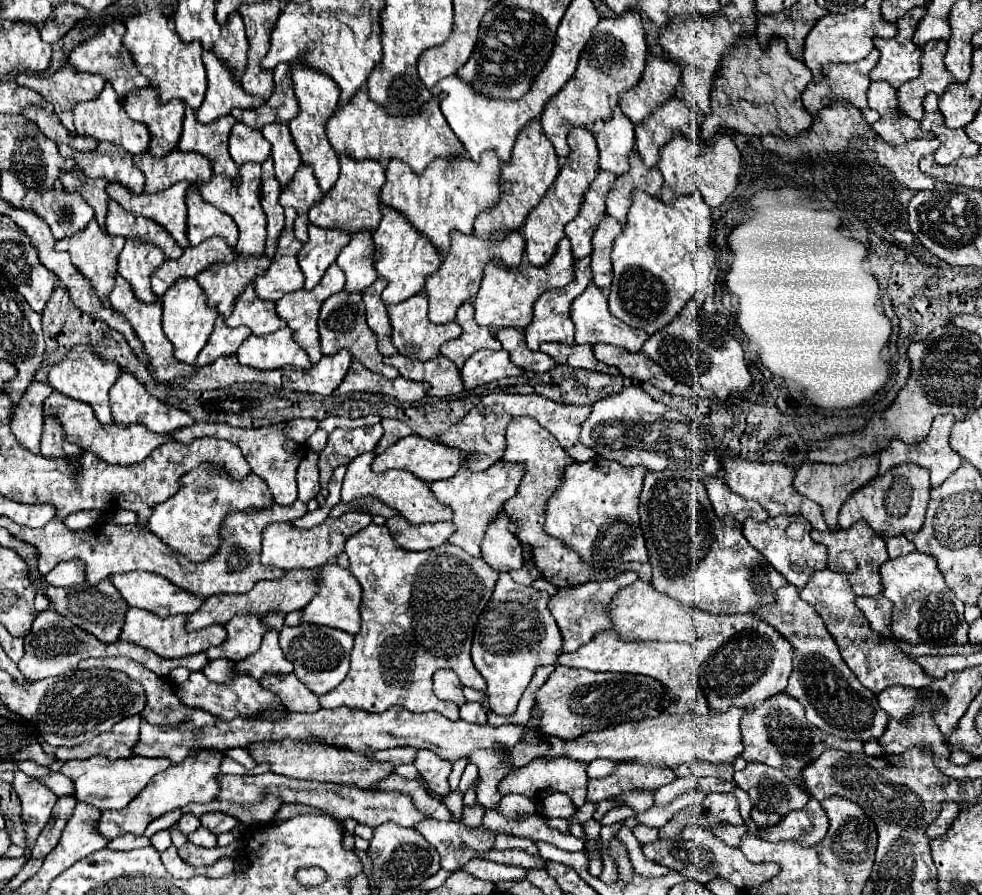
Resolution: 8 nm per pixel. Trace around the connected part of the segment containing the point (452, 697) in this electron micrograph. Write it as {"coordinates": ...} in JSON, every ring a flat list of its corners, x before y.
{"coordinates":[[438,669,434,673,434,693,444,701,454,701,459,707,466,702,462,695,460,679,452,671,446,671,446,669]]}

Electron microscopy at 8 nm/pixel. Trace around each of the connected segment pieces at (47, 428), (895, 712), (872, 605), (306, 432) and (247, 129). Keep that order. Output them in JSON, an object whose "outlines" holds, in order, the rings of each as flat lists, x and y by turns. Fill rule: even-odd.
{"outlines":[[[44,415,44,429,42,429,40,451,46,457,66,457,66,459,76,459,76,455,82,453,82,449,78,445,68,443,64,439,62,425,52,415]],[[886,687,886,691,878,693,878,705,896,719,906,719,914,713,914,707,918,703,918,689,912,687]],[[876,595,876,597,856,597,856,605,864,611,864,615,868,617,870,625,874,631,878,631,880,635,892,637,888,623,890,623,890,601]],[[292,419,288,421,286,427,286,435,298,443,306,443,308,437,318,429,318,421,316,419]],[[238,121,232,127,228,145,230,145,230,155,238,165,248,161,264,163,264,159,270,155,270,143,264,139,260,129,244,125,242,121]]]}

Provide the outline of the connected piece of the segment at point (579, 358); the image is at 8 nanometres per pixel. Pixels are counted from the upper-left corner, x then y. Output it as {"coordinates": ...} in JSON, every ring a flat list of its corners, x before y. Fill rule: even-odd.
{"coordinates":[[542,343,540,347,542,353,550,355,556,363,570,365,574,369,590,369,590,371,600,371,600,373,610,373,610,375,620,375,616,367,610,367,602,361,598,361,592,353,590,345,564,345,564,343]]}

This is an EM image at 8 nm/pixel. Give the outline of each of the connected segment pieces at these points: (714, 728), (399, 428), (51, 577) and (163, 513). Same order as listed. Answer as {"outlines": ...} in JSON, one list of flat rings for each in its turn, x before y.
{"outlines":[[[730,707,730,711,708,713,708,715,662,713,660,717,654,717,654,719,620,723,606,731,586,733,586,735,580,735,576,741,560,741,546,735,546,741,550,741,552,745,546,757,564,755,578,761,586,761,586,763,598,757,604,757,610,761,632,759,644,765,668,765,670,769,674,769,678,763,686,763,692,759,702,759,710,763,732,763,744,751,740,741,740,719,746,713,750,711,744,707]],[[382,419,380,423,382,423,382,427,384,427,384,437,380,439,380,443,378,443,378,447,376,447,376,453,382,453,382,451,388,449,392,443,396,443,396,441,400,441,402,437,408,437,408,435,412,433,410,427,408,427,406,423,402,423,402,421,398,421,398,419]],[[68,559,68,561,62,561,44,577,48,585,56,585,56,587,74,587,78,583,83,583,84,567,82,567,82,561,80,559]],[[210,463,198,465,190,473,182,475,180,491,174,493,160,505,154,505,154,525,148,525,148,531,158,535,166,545,174,551,186,555,192,561,204,561,214,555,220,547,218,529,226,519,228,511,244,509,244,507,270,507,272,493,268,485,258,475,248,475,242,481,232,481,230,475,222,467,214,467]]]}

